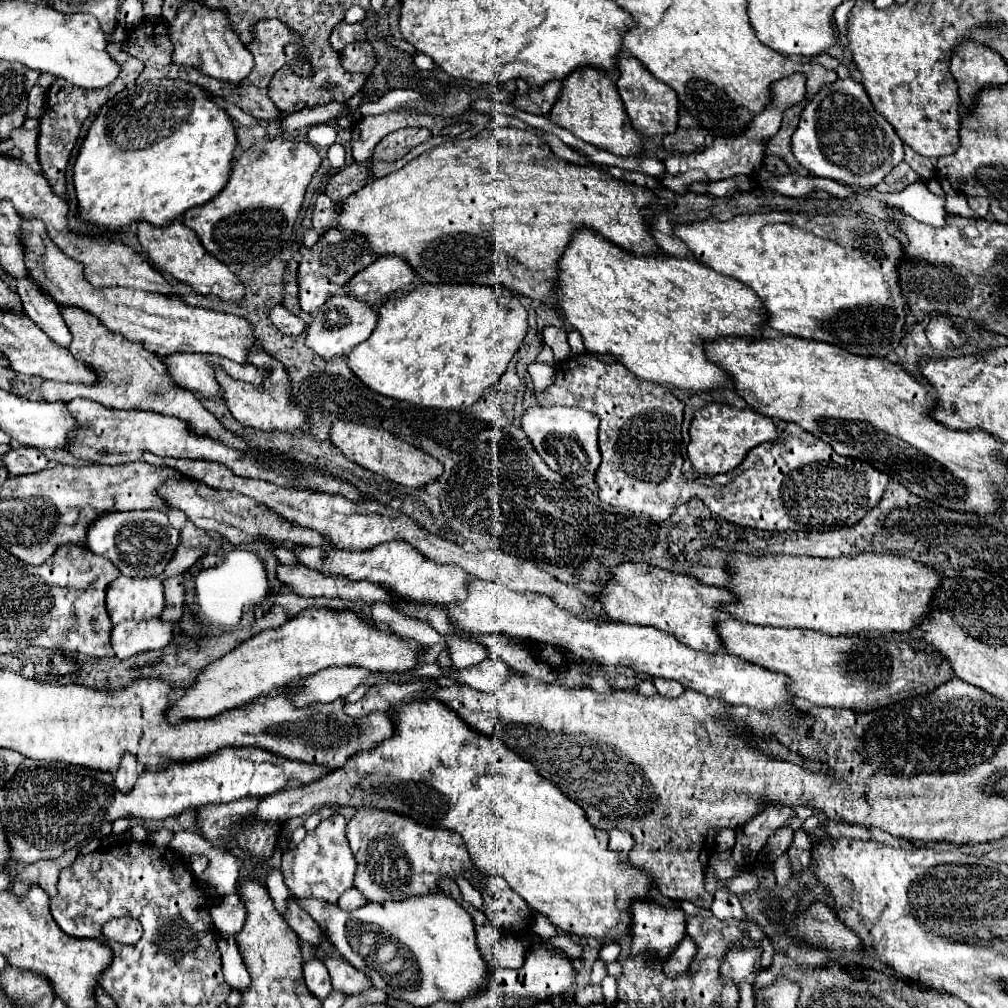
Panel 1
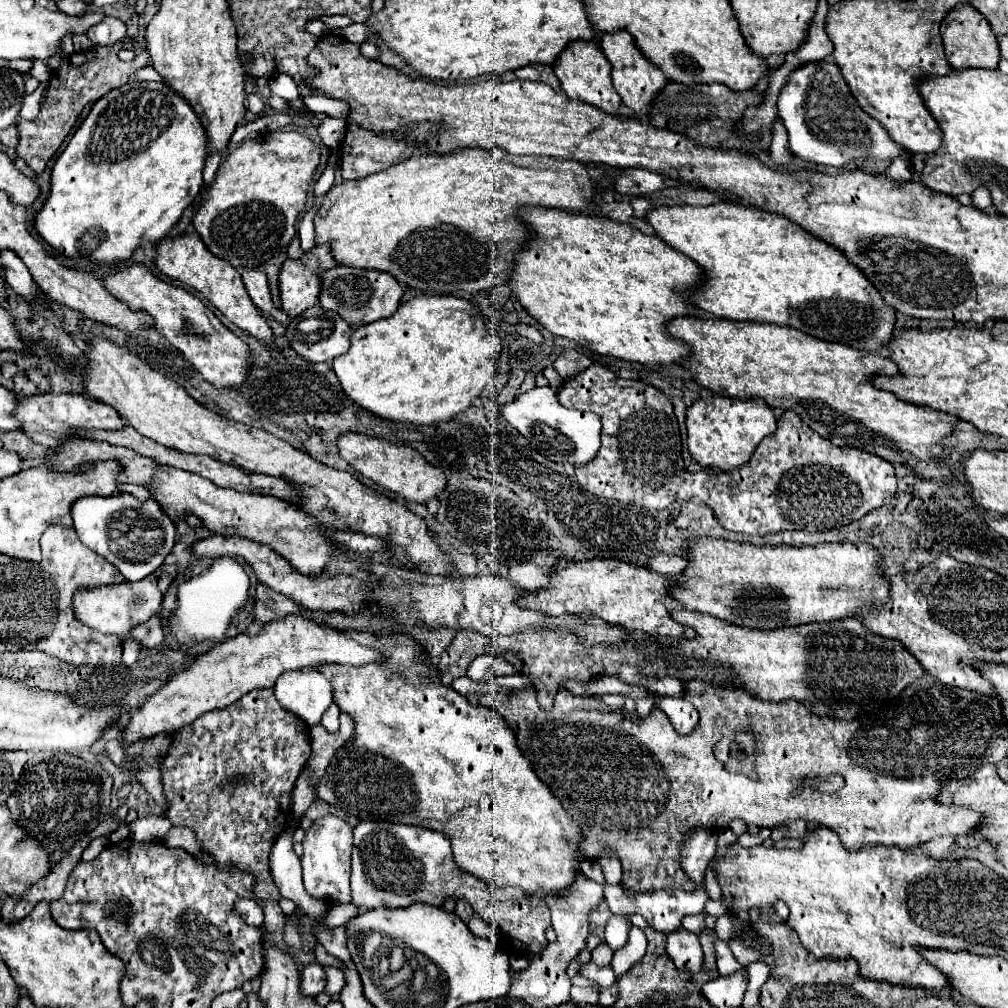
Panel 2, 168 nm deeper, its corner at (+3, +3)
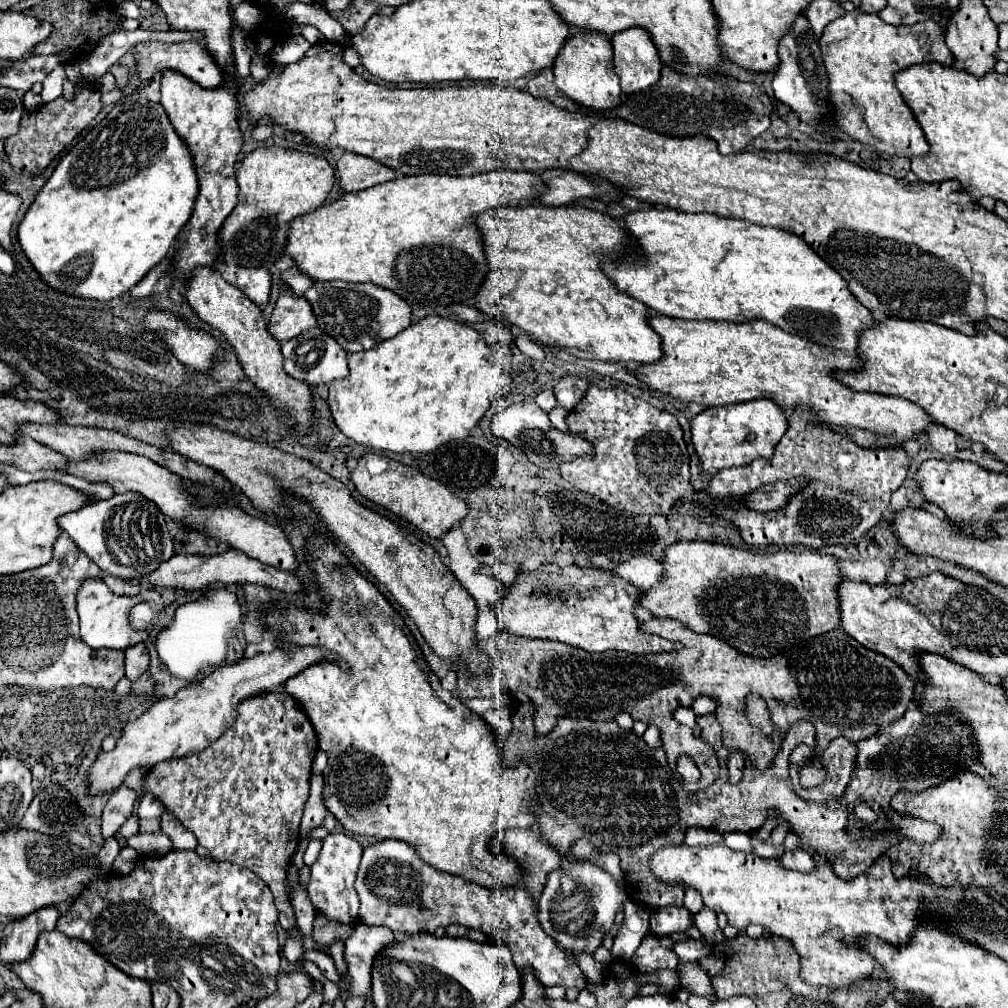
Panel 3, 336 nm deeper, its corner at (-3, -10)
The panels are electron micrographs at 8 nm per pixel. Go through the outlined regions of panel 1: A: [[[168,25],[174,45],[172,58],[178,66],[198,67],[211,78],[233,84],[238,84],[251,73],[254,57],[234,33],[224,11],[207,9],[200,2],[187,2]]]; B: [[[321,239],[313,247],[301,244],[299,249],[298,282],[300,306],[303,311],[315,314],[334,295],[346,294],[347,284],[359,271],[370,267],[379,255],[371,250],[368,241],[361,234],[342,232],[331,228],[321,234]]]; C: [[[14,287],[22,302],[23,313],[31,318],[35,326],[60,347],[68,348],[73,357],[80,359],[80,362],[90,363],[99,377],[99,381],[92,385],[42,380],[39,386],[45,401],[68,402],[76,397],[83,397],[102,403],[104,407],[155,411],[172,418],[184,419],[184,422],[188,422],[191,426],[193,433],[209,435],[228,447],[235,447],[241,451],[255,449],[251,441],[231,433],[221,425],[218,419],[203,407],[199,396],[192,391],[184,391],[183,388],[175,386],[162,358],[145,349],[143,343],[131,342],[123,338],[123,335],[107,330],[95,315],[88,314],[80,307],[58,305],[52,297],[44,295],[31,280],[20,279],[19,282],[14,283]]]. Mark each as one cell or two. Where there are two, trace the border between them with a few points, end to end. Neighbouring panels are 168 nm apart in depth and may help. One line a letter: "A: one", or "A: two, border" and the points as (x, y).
A: one
B: one
C: two, border (59, 305), (58, 311), (71, 336), (68, 348)

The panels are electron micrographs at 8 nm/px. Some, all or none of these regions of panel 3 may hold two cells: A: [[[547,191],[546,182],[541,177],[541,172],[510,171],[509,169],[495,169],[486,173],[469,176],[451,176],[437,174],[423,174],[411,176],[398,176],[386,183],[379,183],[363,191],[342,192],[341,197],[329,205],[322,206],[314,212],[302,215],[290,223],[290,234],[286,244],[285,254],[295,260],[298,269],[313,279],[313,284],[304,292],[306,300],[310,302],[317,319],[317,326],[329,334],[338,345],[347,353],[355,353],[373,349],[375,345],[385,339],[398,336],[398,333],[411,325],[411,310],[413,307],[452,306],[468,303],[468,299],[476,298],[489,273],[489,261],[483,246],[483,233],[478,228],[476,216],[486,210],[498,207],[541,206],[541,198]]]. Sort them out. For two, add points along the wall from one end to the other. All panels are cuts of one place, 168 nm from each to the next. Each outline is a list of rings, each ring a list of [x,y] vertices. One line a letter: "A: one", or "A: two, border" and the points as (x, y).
A: two, border (313, 281), (341, 279), (348, 282), (370, 282), (395, 292), (412, 307)

